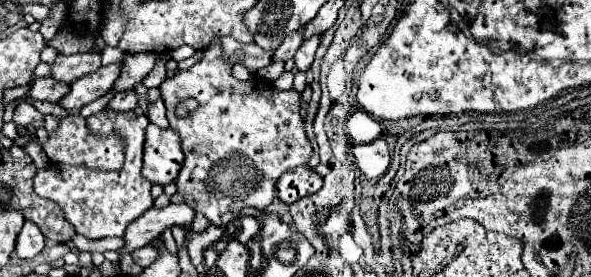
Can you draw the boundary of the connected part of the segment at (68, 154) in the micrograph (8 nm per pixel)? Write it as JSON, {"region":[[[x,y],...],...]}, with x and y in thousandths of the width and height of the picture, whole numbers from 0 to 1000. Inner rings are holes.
{"region":[[[117,412],[103,426],[100,462],[80,498],[80,513],[69,516],[61,487],[47,480],[47,513],[59,509],[76,542],[86,585],[110,585],[110,592],[140,592],[151,606],[174,606],[174,614],[201,614],[208,599],[208,520],[198,491],[157,491],[147,477],[144,426],[134,412]]]}

